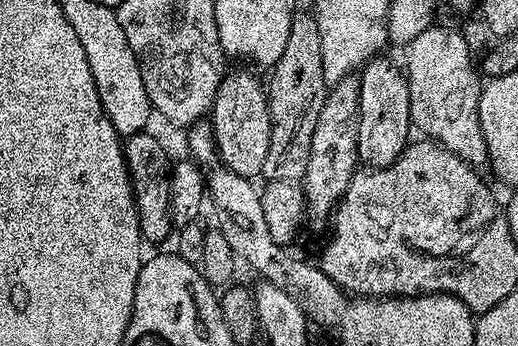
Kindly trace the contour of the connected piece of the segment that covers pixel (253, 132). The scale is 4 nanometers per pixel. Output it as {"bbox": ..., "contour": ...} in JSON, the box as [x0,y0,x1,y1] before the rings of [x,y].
{"bbox":[211,71,271,180],"contour":[[[232,71],[222,78],[211,112],[217,155],[225,167],[239,173],[239,177],[256,180],[261,175],[263,161],[267,161],[267,149],[271,149],[267,87],[249,71]]]}

